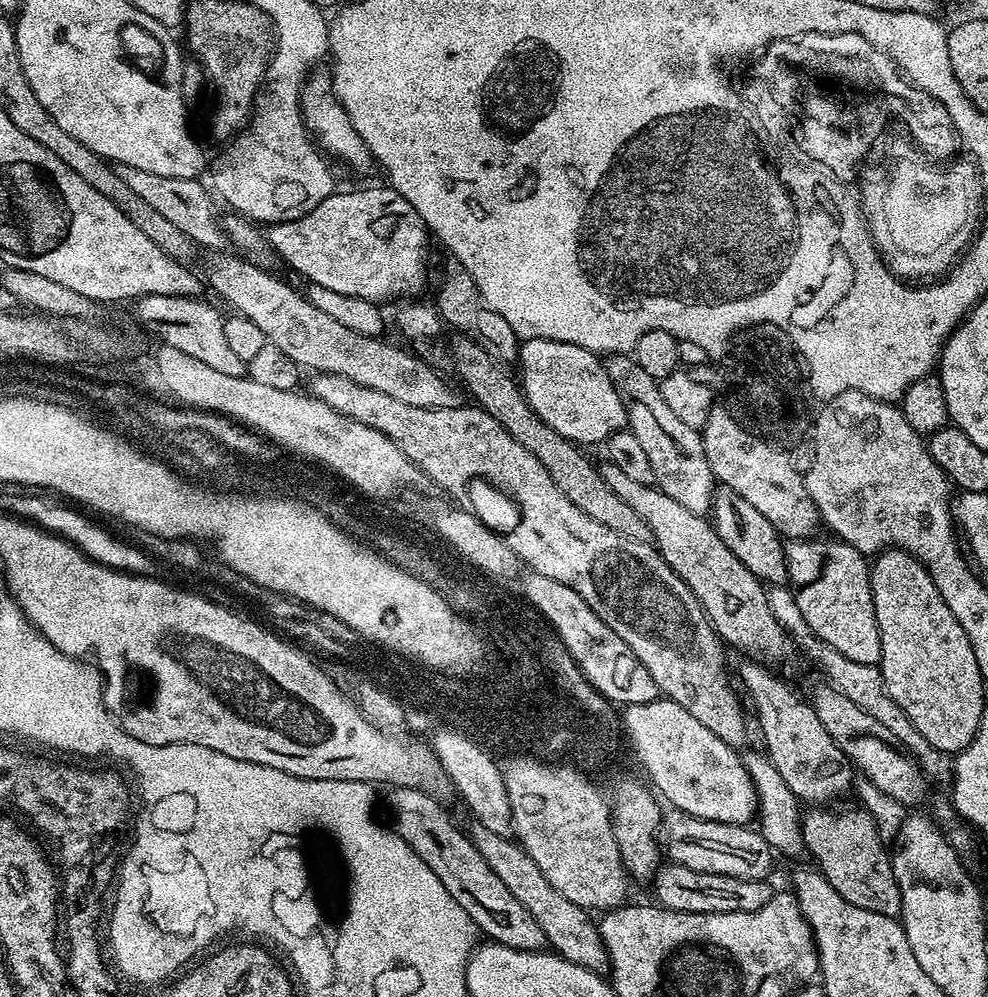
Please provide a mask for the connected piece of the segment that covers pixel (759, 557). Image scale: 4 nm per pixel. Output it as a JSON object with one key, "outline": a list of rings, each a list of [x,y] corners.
{"outline":[[[721,487],[713,495],[712,507],[710,509],[710,519],[715,528],[718,538],[730,546],[730,554],[750,570],[761,582],[768,586],[780,586],[788,580],[788,567],[784,557],[785,541],[782,539],[776,528],[746,502],[736,492],[731,492],[729,488]]]}

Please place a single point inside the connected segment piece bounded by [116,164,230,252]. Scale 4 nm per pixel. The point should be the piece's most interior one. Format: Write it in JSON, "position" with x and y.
{"position":[187,204]}

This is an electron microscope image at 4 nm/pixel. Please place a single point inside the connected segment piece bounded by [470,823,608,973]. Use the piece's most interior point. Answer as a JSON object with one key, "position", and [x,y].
{"position":[571,934]}

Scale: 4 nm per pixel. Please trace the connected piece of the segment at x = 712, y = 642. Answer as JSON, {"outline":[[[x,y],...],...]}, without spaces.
{"outline":[[[321,372],[312,377],[310,394],[314,398],[338,410],[338,414],[346,414],[346,418],[354,418],[354,422],[362,422],[386,434],[386,438],[393,440],[402,454],[410,458],[410,462],[420,467],[430,482],[432,480],[448,490],[461,491],[472,480],[487,480],[515,500],[520,508],[520,521],[507,541],[521,565],[537,576],[554,578],[554,582],[570,586],[588,603],[590,610],[594,610],[594,614],[598,614],[598,618],[602,618],[610,630],[614,630],[614,634],[624,636],[627,633],[624,636],[626,646],[630,646],[638,662],[650,670],[650,678],[654,678],[657,689],[667,699],[678,702],[682,710],[690,710],[690,714],[694,714],[694,718],[698,718],[706,730],[718,734],[722,742],[733,746],[740,746],[747,738],[744,708],[728,681],[728,668],[724,665],[726,645],[716,635],[690,586],[678,578],[676,571],[661,558],[655,546],[630,542],[630,538],[622,538],[622,534],[614,534],[614,530],[602,526],[602,522],[594,522],[594,518],[582,514],[582,510],[578,510],[578,506],[574,506],[574,502],[570,502],[570,498],[566,498],[558,486],[554,486],[554,478],[546,474],[546,466],[542,466],[542,462],[538,462],[538,458],[530,454],[526,446],[514,442],[503,426],[479,406],[420,409],[336,373]]]}

